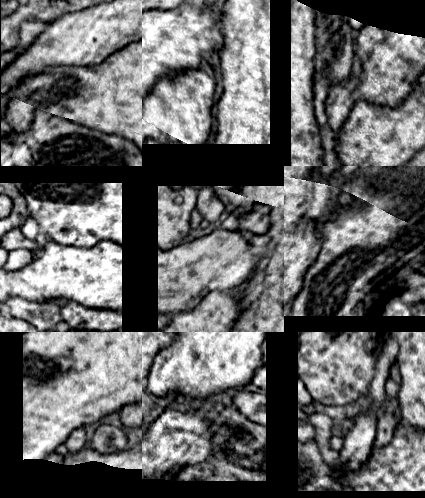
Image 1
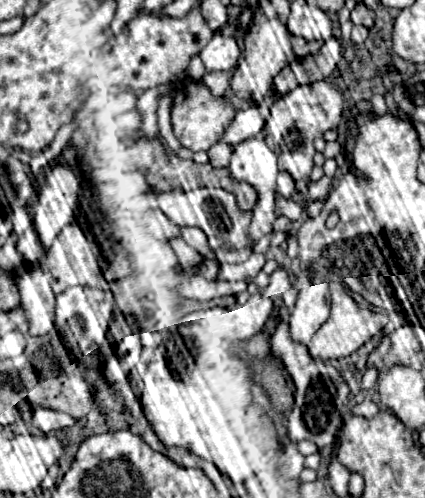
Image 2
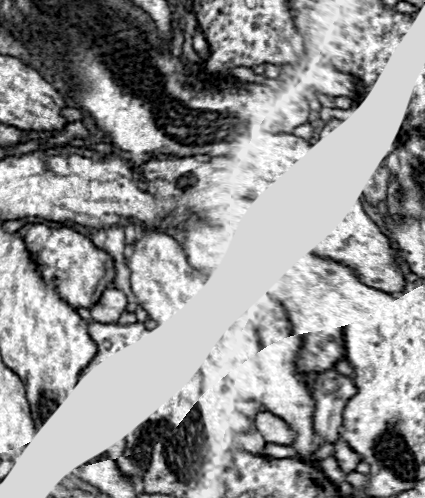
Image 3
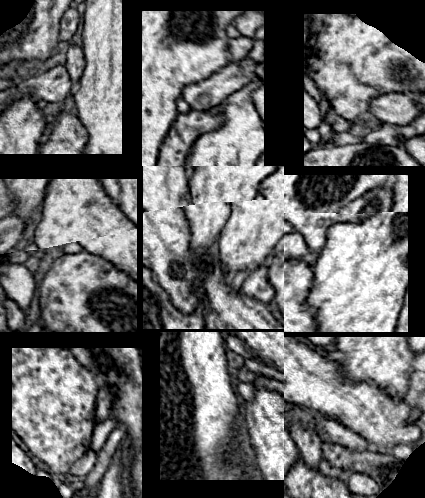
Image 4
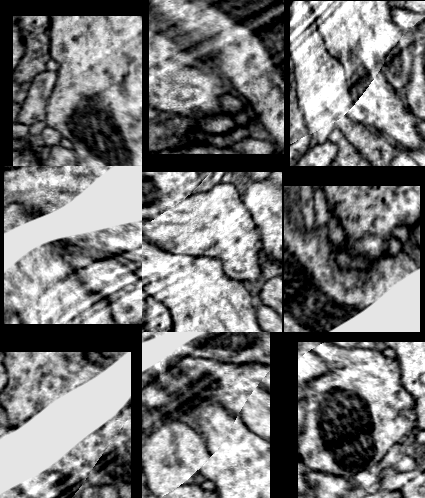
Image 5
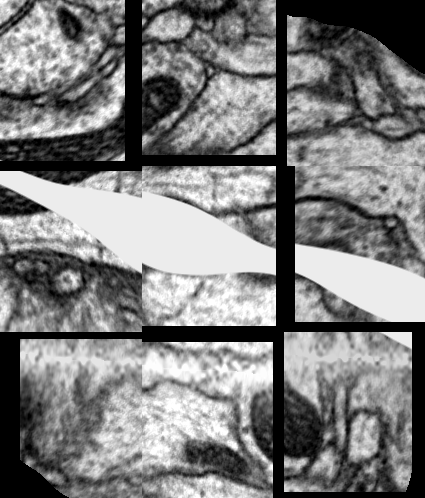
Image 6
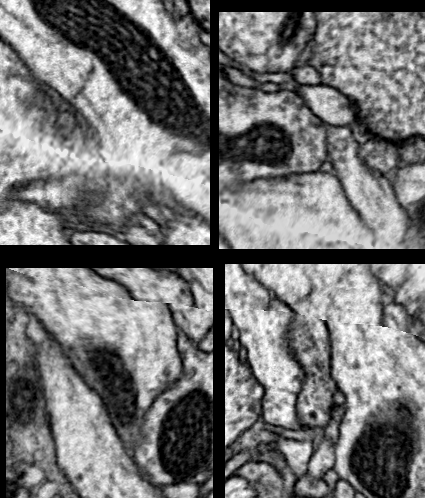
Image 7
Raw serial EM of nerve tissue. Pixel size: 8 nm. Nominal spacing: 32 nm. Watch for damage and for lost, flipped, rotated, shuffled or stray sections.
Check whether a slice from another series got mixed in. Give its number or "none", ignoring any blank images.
2

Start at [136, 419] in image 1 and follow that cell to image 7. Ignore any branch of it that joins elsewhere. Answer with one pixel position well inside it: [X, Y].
[393, 317]

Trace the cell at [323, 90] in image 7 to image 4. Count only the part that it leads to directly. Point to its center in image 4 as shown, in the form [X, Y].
[19, 281]

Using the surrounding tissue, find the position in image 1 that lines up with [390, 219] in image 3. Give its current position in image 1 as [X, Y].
[221, 413]

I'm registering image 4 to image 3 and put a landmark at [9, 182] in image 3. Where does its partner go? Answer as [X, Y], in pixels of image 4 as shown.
[322, 391]

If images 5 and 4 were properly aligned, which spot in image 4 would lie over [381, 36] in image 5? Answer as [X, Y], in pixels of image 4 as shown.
[350, 241]

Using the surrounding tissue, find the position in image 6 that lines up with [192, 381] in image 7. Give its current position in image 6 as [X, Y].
[244, 398]

